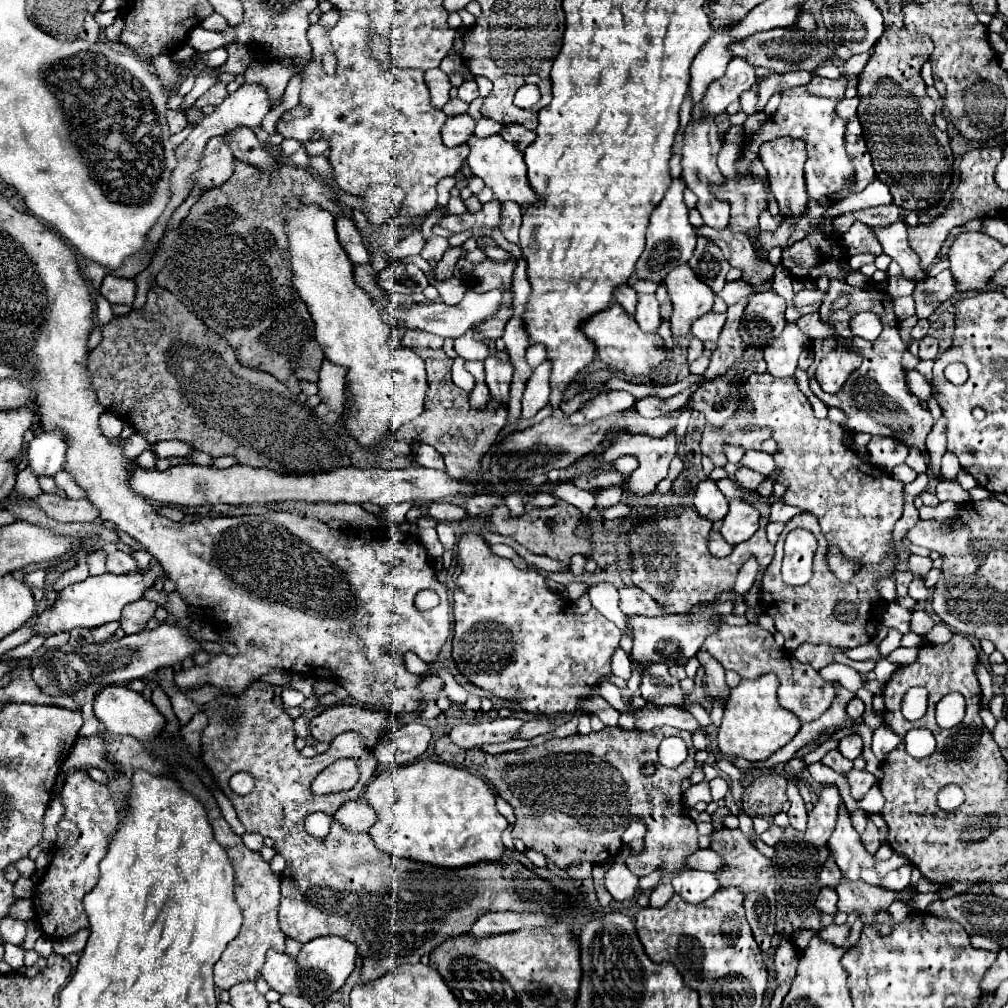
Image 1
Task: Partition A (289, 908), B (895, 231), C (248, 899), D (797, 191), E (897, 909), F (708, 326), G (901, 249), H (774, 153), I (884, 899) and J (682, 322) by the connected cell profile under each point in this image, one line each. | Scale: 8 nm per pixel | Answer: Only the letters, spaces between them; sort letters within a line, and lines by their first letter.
A
B G
C
D H
E
F
I
J

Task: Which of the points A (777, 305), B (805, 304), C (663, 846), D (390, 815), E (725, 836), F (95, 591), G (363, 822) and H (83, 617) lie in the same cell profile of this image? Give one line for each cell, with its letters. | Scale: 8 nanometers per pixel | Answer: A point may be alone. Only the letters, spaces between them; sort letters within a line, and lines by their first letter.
A
B
C
D
E
F H
G

